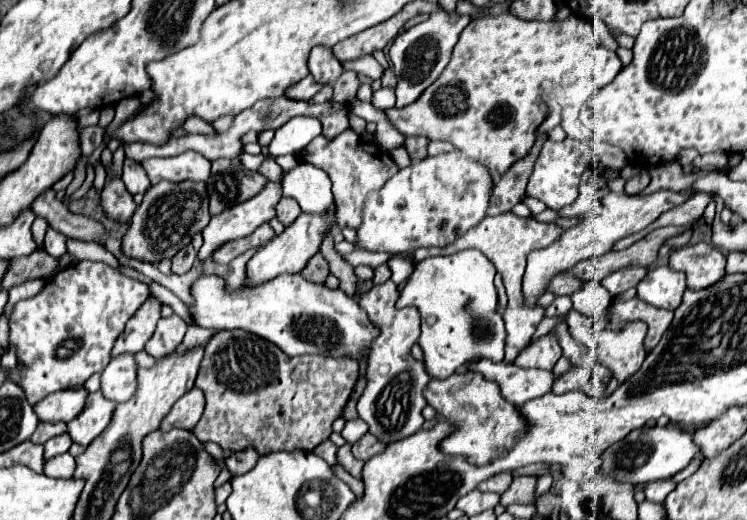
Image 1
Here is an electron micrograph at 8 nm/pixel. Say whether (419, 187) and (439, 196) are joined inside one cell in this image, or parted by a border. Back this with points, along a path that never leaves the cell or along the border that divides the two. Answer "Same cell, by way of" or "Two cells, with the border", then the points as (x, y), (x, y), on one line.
Same cell, by way of (429, 182)

